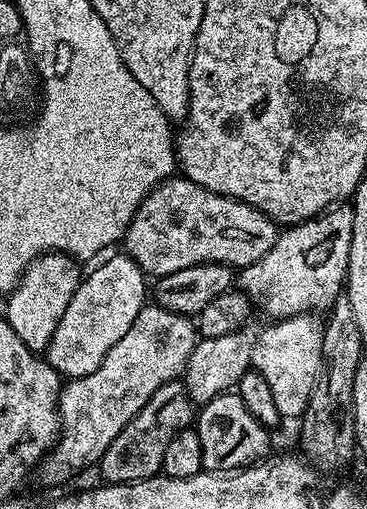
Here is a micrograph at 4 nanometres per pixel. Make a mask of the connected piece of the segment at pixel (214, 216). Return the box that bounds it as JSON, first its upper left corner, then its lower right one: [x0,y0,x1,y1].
[122,177,277,277]

